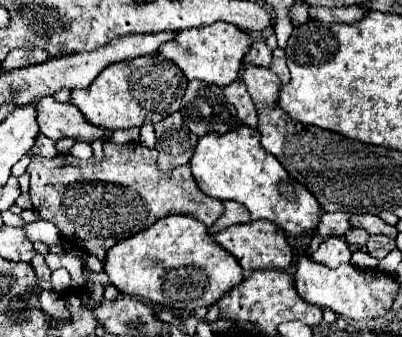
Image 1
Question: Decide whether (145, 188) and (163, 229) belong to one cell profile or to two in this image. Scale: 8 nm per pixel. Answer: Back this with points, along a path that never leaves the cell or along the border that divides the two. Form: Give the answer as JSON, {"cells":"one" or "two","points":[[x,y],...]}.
{"cells":"two","points":[[112,248],[114,244],[126,238],[131,238],[134,234],[153,226],[154,222],[166,216],[192,216],[192,218],[203,222],[208,227]]}

